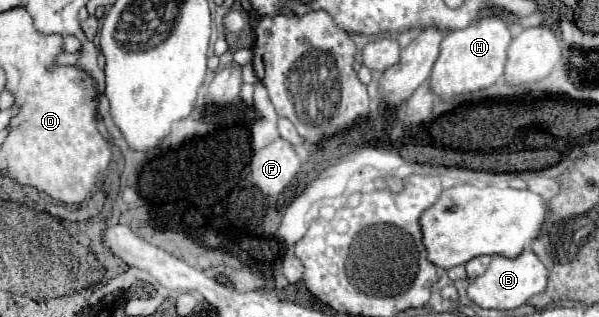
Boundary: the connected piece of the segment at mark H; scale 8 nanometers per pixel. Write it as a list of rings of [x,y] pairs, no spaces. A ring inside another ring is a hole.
[[[487,16],[475,20],[469,28],[447,32],[441,42],[439,58],[435,60],[429,86],[441,100],[451,100],[461,94],[471,94],[489,88],[503,74],[503,64],[507,60],[507,48],[511,44],[509,26],[497,18]]]

